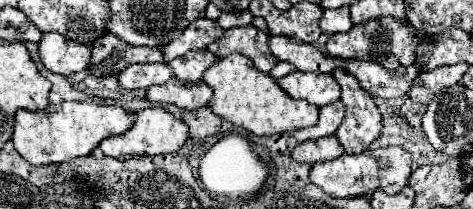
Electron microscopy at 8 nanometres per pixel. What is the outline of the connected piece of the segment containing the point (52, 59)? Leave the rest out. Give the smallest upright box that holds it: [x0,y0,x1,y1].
[39,33,91,75]

